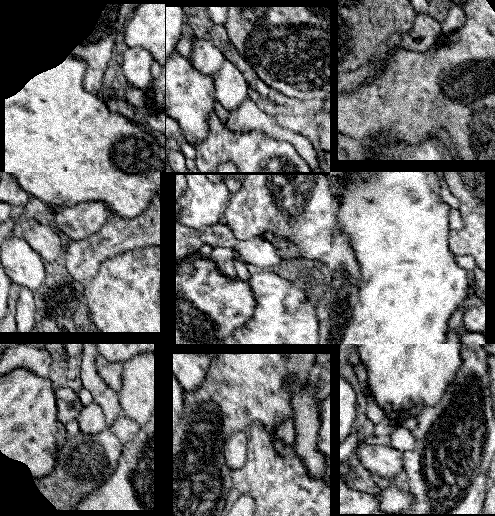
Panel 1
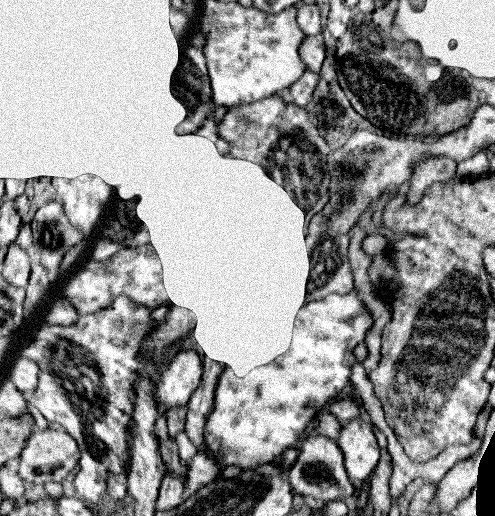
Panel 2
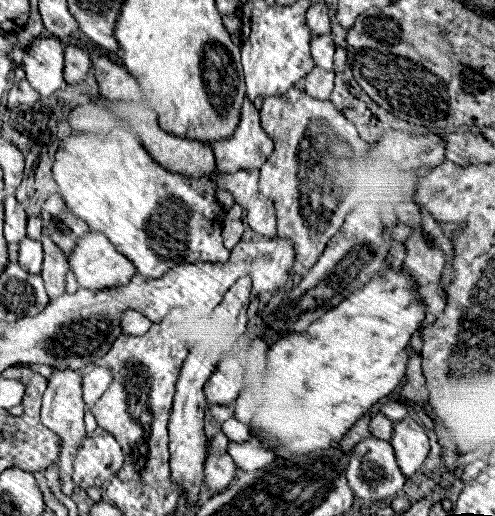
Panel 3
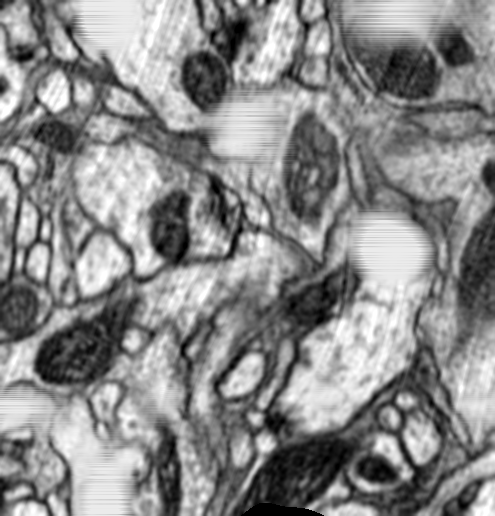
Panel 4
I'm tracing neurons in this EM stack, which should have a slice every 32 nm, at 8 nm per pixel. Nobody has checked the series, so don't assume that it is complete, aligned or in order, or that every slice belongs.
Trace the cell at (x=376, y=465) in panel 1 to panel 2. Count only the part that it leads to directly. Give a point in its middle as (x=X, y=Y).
(x=172, y=492)

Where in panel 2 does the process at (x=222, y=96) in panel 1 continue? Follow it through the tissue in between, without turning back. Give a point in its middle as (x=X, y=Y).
(x=312, y=50)

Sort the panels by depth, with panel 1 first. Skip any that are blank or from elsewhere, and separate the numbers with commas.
1, 4, 3, 2

